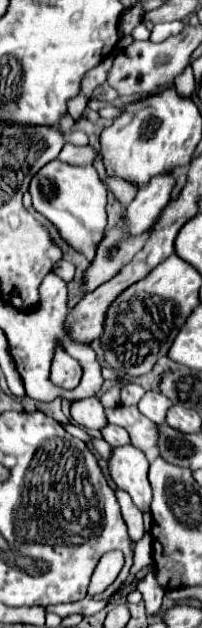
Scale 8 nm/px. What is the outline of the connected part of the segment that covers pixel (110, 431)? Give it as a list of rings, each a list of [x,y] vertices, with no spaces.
[[[105,425],[101,429],[101,435],[103,439],[111,445],[111,447],[119,447],[119,445],[127,445],[129,443],[129,435],[125,429],[117,427],[117,425]]]

